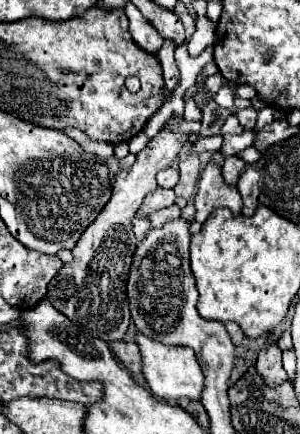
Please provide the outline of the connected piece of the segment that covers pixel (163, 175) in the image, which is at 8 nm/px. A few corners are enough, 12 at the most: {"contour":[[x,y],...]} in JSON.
{"contour":[[167,168],[157,174],[157,184],[175,188],[179,182],[179,170]]}

